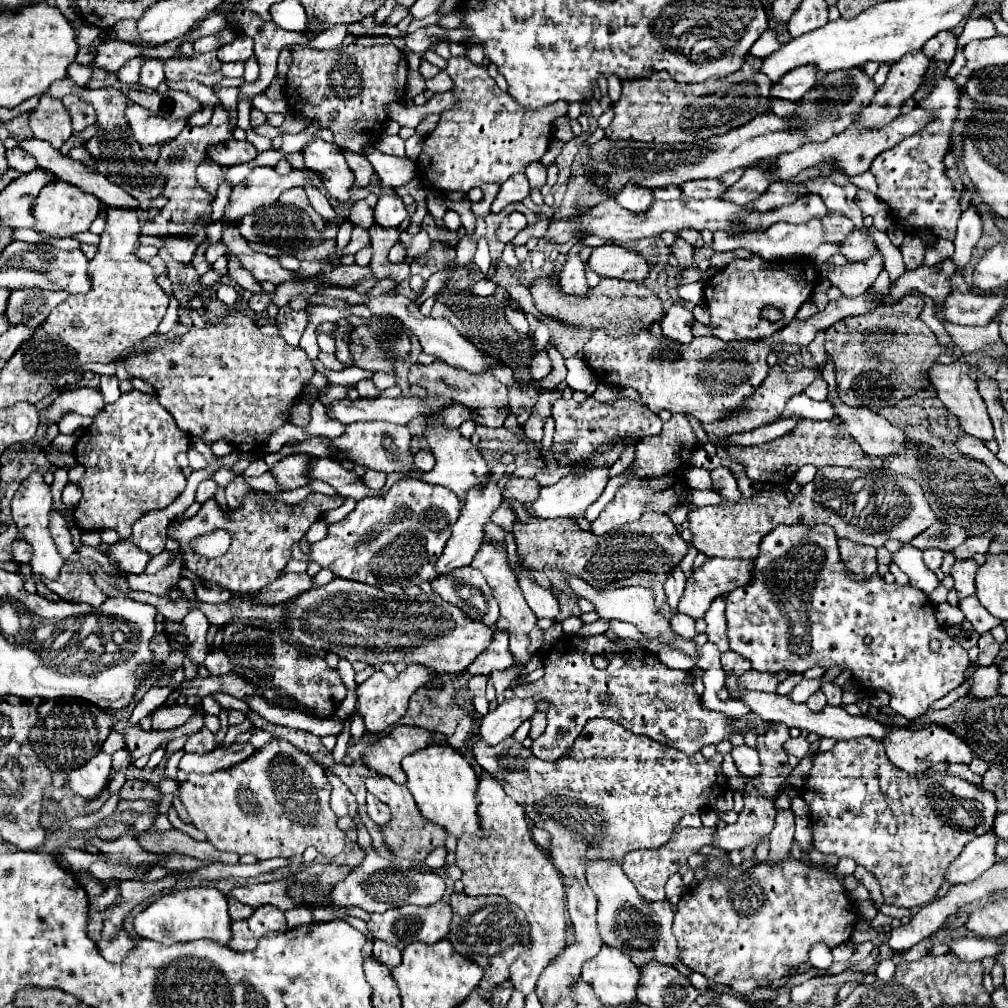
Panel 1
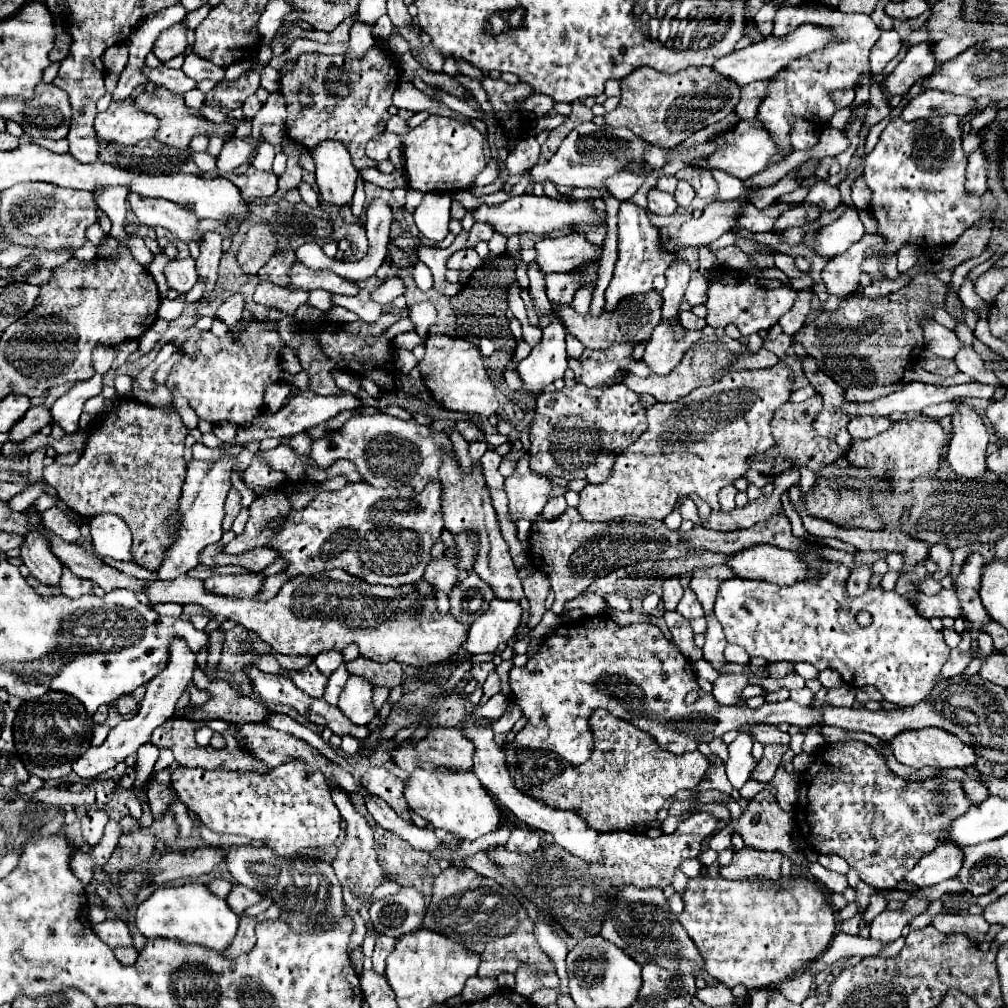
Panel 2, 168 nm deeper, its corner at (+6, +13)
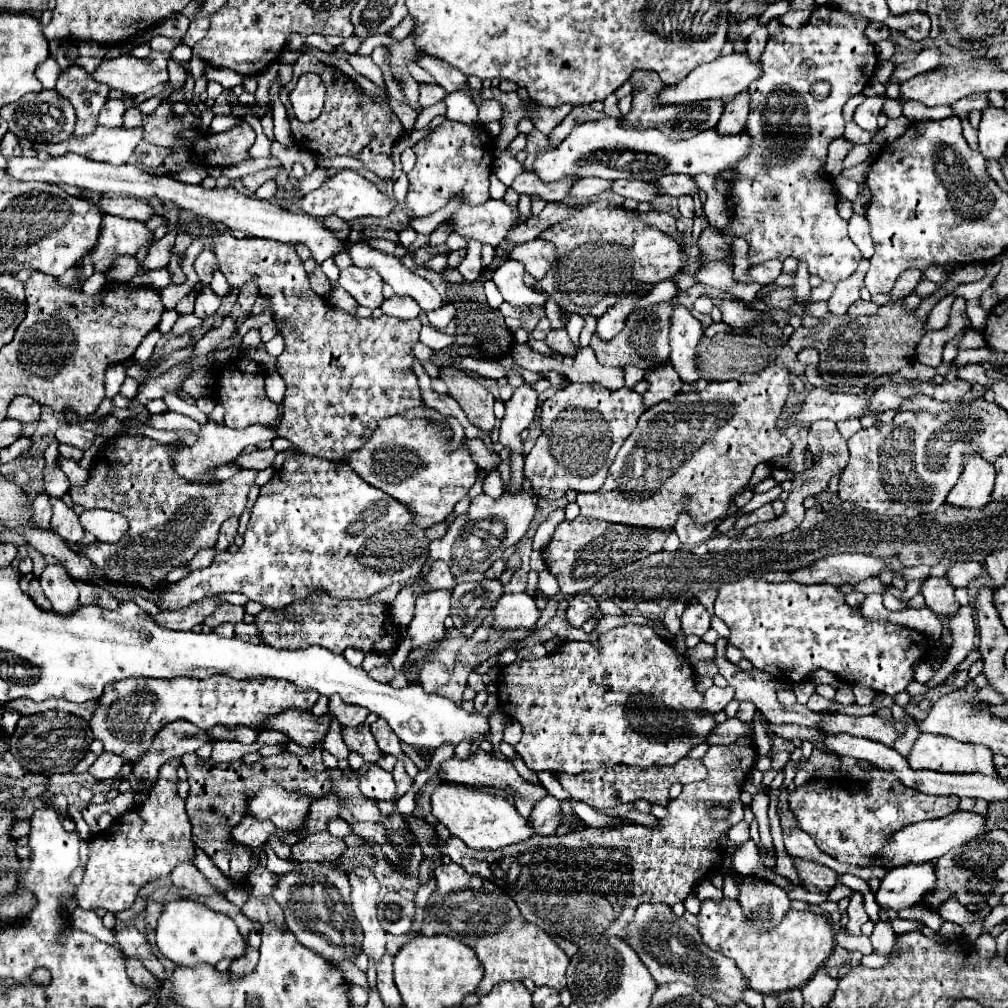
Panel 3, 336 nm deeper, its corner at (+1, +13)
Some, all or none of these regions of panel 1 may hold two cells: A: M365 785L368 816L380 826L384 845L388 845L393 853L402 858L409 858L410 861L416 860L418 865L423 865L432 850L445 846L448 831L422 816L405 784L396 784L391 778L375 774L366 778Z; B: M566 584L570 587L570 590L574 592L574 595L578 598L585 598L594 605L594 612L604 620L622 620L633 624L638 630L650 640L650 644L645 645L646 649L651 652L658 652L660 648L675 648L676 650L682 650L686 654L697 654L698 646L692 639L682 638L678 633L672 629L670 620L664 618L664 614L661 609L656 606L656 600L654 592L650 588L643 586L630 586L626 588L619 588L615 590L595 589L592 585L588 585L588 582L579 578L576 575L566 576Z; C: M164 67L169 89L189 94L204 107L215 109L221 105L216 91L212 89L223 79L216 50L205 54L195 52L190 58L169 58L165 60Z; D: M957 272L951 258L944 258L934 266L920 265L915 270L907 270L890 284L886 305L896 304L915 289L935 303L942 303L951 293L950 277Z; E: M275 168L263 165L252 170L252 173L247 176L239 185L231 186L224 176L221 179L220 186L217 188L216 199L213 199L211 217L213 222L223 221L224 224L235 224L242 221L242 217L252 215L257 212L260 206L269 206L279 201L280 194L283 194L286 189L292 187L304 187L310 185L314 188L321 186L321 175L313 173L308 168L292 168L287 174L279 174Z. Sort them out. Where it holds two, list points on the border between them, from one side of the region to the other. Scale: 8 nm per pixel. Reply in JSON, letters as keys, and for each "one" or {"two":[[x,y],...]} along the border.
{"A":{"two":[[367,793],[371,792],[390,810],[389,819],[380,826]]},"B":"one","C":{"two":[[169,81],[194,80],[211,87]]},"D":"one","E":{"two":[[232,187],[228,195],[228,202],[220,218],[221,220]]}}

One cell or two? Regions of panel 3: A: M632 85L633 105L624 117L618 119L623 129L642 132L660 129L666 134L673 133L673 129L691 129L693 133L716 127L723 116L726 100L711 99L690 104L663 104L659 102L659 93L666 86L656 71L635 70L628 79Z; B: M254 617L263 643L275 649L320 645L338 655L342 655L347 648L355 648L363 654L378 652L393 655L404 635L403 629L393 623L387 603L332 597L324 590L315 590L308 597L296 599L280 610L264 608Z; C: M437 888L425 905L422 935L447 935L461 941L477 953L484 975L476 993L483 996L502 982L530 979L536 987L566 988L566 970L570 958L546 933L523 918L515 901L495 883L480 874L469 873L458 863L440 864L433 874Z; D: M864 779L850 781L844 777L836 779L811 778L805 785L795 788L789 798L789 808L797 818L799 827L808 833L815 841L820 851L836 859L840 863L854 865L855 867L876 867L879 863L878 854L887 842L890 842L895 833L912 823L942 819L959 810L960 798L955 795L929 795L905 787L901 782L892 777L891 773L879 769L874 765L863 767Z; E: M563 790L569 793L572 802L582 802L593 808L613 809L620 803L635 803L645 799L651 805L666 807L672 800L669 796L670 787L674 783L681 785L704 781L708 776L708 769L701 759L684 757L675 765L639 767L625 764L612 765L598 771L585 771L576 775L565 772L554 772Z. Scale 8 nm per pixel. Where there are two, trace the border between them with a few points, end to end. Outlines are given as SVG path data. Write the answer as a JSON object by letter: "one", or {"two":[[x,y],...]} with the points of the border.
{"A":"one","B":"one","C":"one","D":"one","E":"one"}

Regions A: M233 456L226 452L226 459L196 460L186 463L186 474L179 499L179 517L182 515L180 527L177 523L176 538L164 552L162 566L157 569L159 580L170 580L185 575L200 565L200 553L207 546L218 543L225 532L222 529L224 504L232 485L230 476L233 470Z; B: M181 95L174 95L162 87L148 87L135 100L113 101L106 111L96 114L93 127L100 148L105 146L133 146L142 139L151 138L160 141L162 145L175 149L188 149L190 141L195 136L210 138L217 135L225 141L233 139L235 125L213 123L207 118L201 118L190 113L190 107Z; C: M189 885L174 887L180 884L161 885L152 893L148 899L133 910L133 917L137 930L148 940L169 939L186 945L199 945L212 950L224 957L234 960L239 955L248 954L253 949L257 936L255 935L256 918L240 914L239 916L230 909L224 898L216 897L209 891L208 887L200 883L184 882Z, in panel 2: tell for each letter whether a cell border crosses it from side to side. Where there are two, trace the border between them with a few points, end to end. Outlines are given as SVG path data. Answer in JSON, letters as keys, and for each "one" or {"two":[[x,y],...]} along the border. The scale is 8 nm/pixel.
{"A":"one","B":{"two":[[134,100],[133,103],[139,109],[149,112],[157,118],[157,127],[153,137]]},"C":{"two":[[239,916],[238,926],[233,939],[224,949],[223,953]]}}

